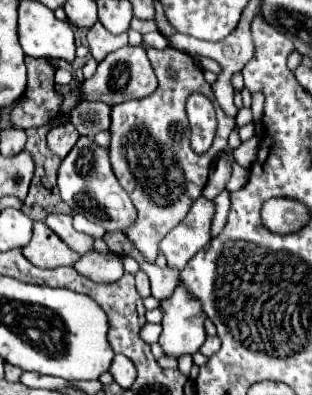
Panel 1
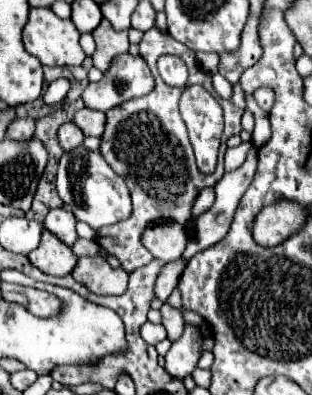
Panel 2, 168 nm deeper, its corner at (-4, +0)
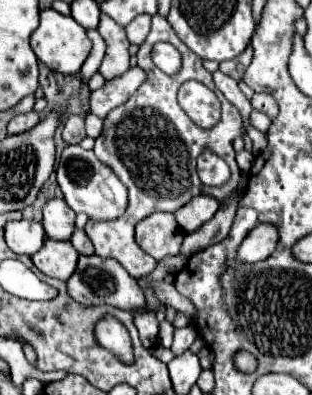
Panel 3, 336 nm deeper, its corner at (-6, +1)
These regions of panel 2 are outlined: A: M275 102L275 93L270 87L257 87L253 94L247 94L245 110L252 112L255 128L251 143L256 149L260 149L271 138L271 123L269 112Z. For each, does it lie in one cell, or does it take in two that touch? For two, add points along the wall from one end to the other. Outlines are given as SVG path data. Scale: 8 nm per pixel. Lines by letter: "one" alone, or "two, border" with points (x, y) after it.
A: two, border (252, 94), (251, 96), (255, 101), (268, 113)

